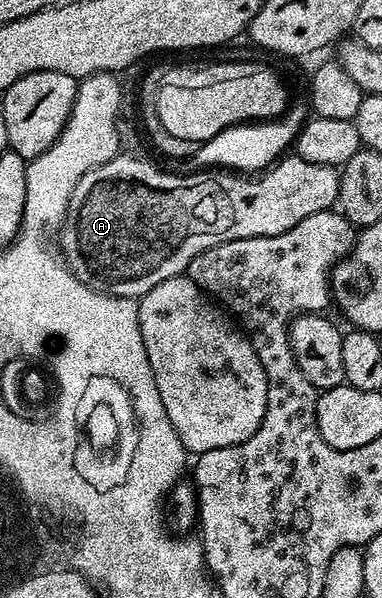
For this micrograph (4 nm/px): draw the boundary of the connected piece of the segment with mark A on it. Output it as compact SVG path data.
M119 156L89 170L79 180L66 205L66 219L57 231L61 257L70 271L88 288L117 298L141 299L156 284L185 275L190 262L200 252L241 238L276 236L296 228L304 216L324 212L335 205L332 170L297 156L275 161L263 178L239 176L234 172L195 172L190 175L166 174L154 162Z

